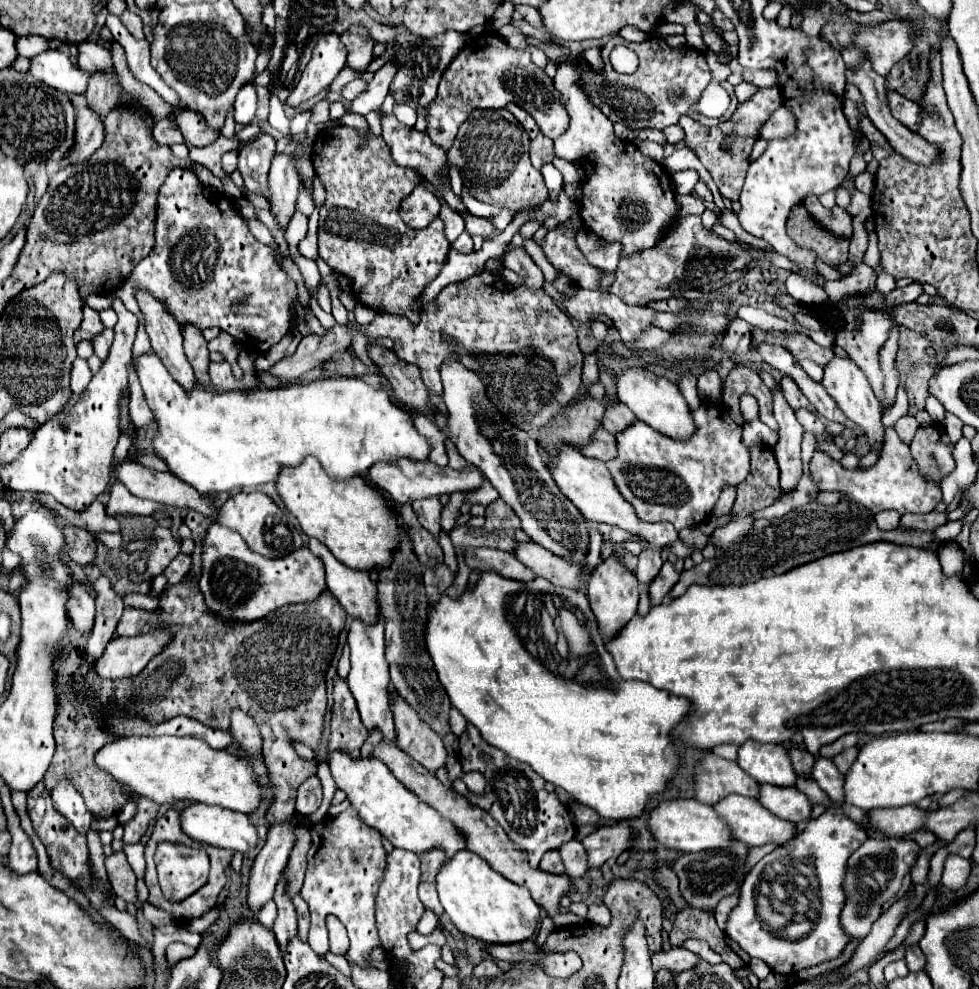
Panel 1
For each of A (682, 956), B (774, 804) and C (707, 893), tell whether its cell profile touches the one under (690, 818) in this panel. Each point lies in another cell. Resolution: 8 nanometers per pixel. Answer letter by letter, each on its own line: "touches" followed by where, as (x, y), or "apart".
A: apart
B: apart
C: touches (707, 850)

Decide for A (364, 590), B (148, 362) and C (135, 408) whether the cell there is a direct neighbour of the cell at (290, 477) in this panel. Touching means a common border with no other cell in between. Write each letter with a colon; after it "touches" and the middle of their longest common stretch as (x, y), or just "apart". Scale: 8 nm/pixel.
A: touches (334, 555)
B: touches (321, 466)
C: apart

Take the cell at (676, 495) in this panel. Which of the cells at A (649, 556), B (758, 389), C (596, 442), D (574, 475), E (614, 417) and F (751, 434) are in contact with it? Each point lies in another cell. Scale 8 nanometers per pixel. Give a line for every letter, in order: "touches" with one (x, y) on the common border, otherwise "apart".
A: apart
B: touches (729, 415)
C: touches (616, 449)
D: touches (632, 504)
E: touches (625, 427)
F: touches (743, 441)

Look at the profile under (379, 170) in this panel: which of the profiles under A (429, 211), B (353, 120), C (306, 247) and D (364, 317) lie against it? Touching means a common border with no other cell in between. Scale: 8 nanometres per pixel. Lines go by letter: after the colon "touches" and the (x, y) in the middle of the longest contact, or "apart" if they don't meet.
A: touches (404, 220)
B: touches (354, 127)
C: touches (317, 233)
D: touches (368, 306)

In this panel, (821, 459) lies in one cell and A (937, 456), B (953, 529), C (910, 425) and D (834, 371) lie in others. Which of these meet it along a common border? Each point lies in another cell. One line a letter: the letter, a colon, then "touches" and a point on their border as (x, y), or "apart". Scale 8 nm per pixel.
A: touches (918, 470)
B: apart
C: touches (900, 437)
D: touches (883, 438)

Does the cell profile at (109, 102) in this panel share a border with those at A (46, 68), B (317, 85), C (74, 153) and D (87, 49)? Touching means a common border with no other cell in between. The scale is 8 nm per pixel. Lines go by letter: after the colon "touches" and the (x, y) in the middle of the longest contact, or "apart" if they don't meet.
A: touches (87, 85)
B: apart
C: touches (91, 109)
D: touches (102, 73)

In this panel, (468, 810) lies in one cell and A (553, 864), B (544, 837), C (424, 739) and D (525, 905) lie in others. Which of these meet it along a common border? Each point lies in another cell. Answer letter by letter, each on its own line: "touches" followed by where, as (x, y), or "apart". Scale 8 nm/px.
A: touches (550, 872)
B: touches (498, 825)
C: touches (413, 759)
D: touches (504, 875)

